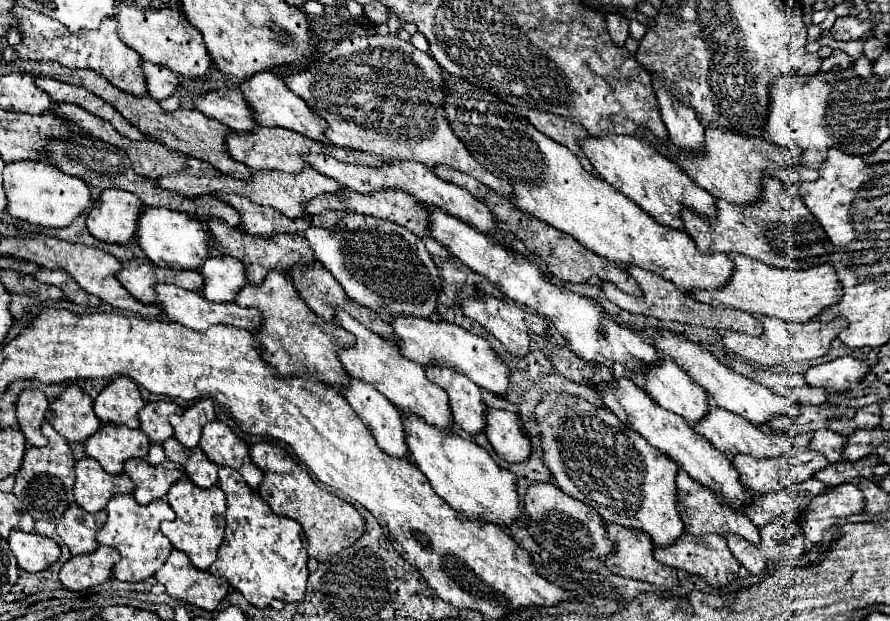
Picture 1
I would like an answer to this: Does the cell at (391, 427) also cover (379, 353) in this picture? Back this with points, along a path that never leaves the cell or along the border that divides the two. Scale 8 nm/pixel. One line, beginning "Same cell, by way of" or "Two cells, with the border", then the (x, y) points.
Two cells, with the border (350, 378), (362, 379), (368, 384), (374, 385), (379, 390), (379, 393), (385, 395), (400, 411)

